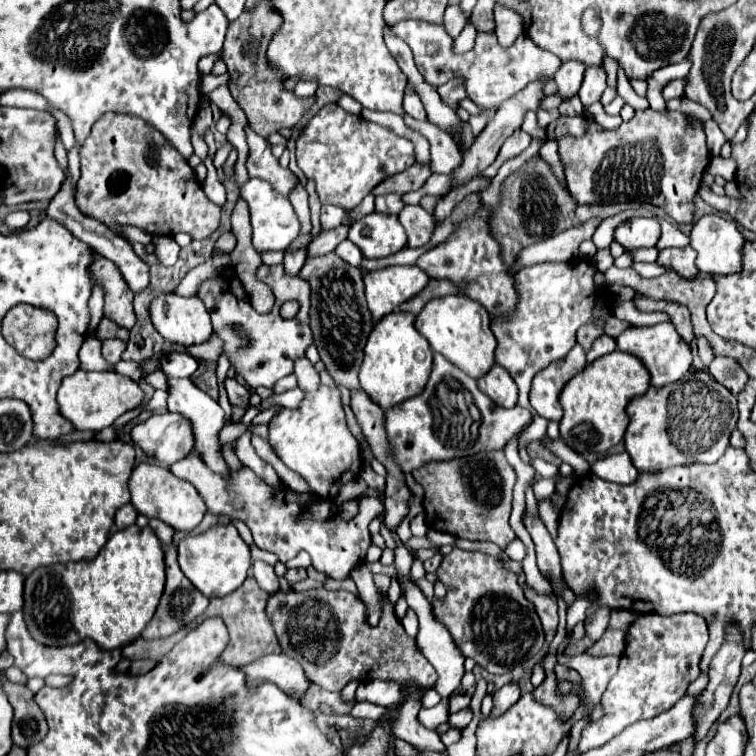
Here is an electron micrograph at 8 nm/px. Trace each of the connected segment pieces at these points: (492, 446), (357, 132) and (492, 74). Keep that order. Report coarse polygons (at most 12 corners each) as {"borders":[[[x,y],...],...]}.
{"borders":[[[441,354],[419,396],[385,410],[405,474],[501,450],[527,422]],[[325,104],[297,166],[323,204],[355,208],[415,164],[389,128]],[[403,20],[403,38],[433,88],[461,78],[481,108],[499,108],[561,60],[519,36],[477,32],[453,52],[443,24]]]}

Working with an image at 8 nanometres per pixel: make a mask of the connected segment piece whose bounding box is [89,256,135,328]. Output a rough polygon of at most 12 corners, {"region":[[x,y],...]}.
{"region":[[99,256],[89,268],[105,288],[105,316],[133,328],[133,292]]}

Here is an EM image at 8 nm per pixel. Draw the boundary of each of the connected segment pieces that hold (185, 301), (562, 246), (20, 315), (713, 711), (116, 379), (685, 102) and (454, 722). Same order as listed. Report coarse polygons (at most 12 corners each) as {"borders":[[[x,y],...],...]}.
{"borders":[[[175,292],[149,304],[155,330],[179,346],[213,332],[199,298]],[[599,220],[521,250],[515,268],[575,260]],[[19,304],[3,320],[5,340],[29,360],[56,346],[57,318]],[[737,626],[709,666],[693,712],[695,744],[727,708],[741,672]],[[77,370],[57,392],[75,430],[99,432],[143,400],[117,372]],[[680,97],[666,102],[668,111],[712,119],[705,107]],[[469,708],[451,714],[447,724],[463,730],[473,718]]]}

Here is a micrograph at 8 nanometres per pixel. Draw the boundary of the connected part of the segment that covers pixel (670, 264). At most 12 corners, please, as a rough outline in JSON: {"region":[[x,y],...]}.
{"region":[[691,246],[661,250],[657,264],[686,279],[699,274]]}

